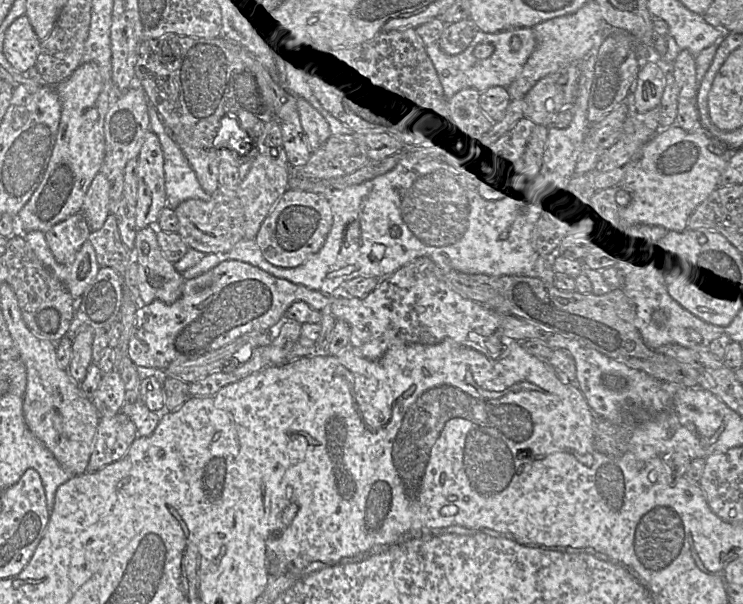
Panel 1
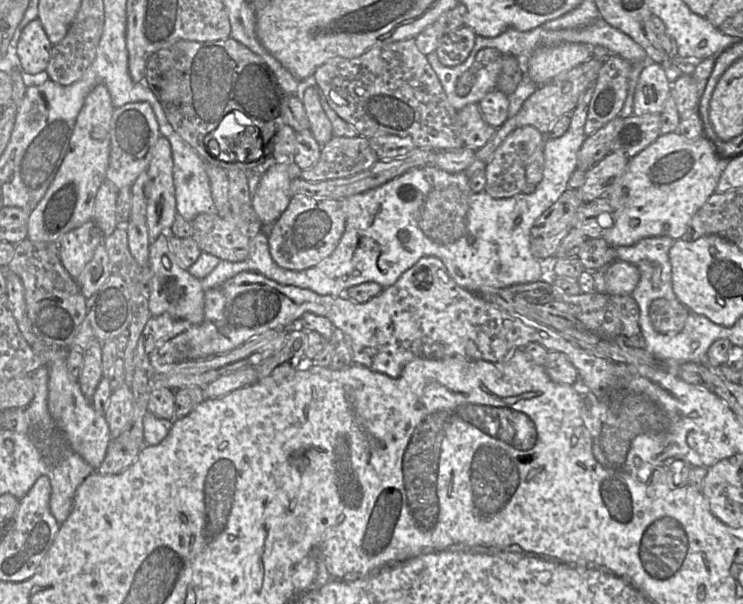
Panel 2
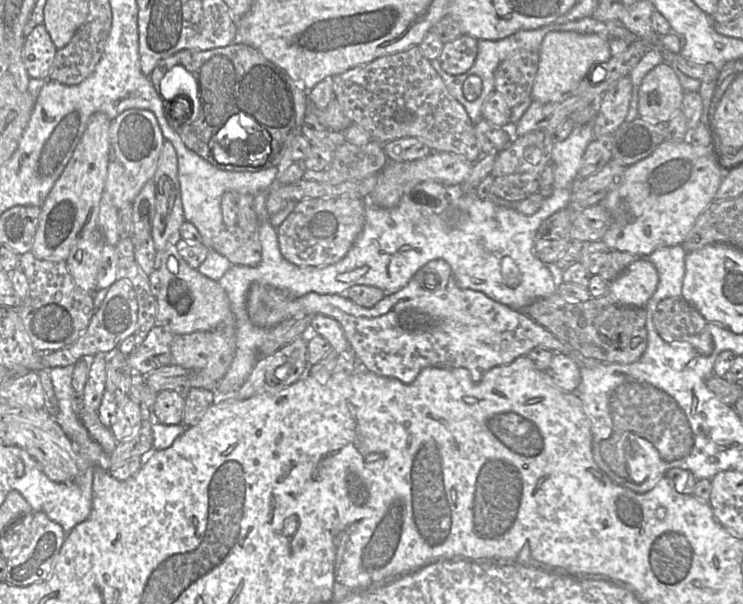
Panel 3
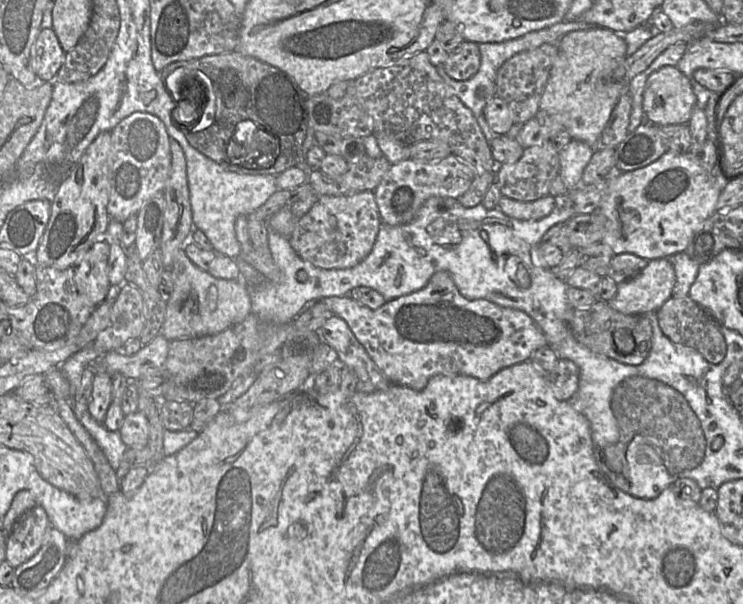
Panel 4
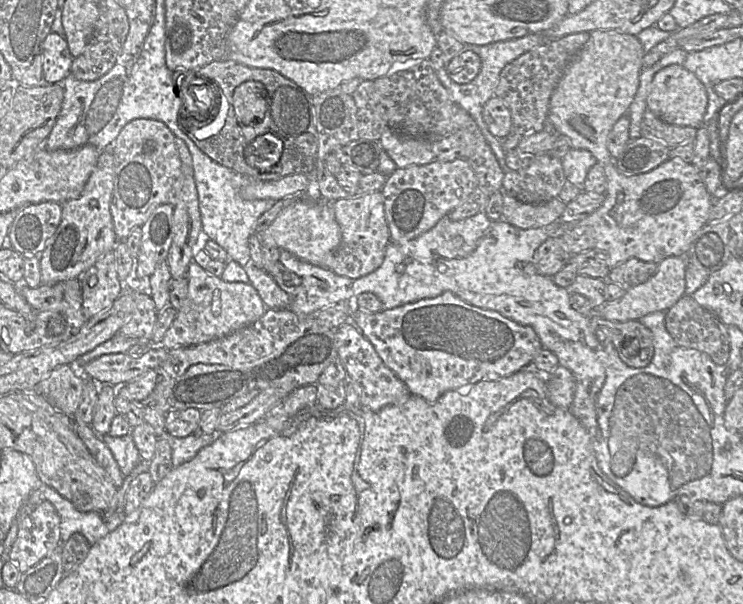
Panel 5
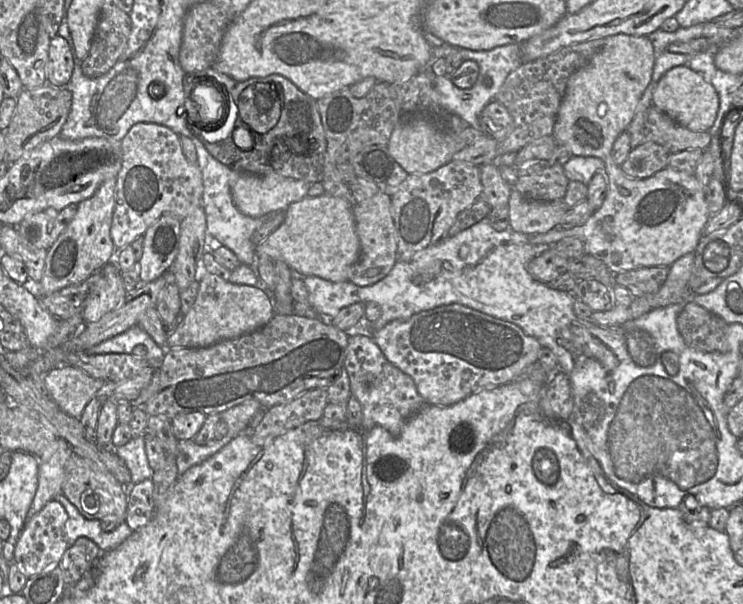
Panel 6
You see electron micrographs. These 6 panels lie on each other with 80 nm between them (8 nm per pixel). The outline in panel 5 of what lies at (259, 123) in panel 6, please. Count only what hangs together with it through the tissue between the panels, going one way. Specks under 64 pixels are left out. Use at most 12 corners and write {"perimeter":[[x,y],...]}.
{"perimeter":[[260,82],[235,89],[230,109],[245,125],[257,125],[269,109]]}

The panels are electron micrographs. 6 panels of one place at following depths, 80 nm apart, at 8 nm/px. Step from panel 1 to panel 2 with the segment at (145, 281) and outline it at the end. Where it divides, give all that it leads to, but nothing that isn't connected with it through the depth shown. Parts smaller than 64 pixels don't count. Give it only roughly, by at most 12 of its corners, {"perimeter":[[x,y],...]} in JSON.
{"perimeter":[[167,231],[150,244],[149,310],[201,323],[202,280],[181,268]]}

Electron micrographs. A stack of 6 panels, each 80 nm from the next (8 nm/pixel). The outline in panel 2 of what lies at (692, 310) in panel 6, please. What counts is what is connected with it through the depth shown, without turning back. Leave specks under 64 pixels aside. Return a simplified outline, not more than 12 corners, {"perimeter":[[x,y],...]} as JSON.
{"perimeter":[[656,299],[649,310],[655,330],[682,331],[690,310],[678,299]]}

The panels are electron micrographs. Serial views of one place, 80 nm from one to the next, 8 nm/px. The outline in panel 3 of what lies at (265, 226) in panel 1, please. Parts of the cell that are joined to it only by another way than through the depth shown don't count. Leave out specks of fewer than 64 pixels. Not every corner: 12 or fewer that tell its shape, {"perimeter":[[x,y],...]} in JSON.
{"perimeter":[[366,199],[296,202],[277,227],[299,267],[340,261],[364,226]]}

